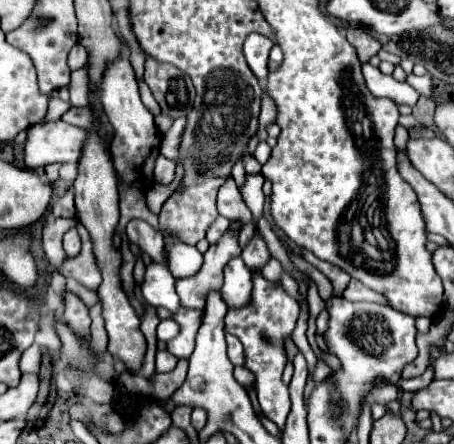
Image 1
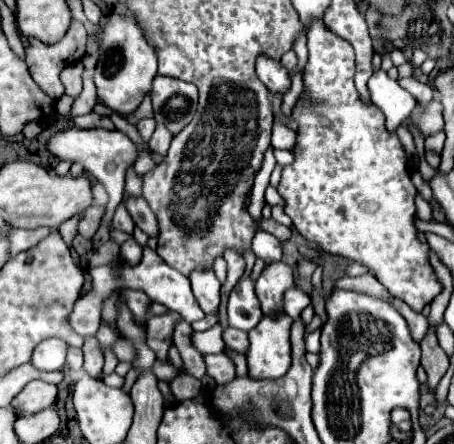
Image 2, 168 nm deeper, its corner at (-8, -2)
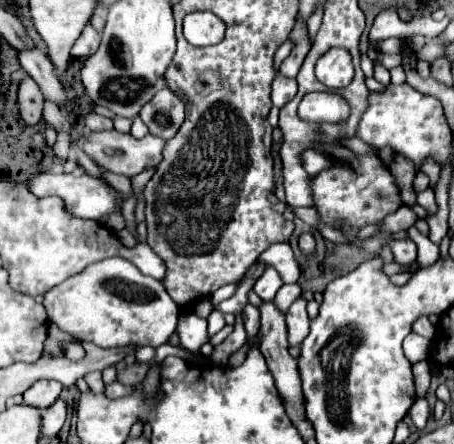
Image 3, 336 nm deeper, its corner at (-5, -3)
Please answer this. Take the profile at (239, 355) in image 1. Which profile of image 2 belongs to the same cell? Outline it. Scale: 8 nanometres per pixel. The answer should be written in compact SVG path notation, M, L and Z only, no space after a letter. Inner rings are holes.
M244 277L236 283L236 287L230 293L228 301L228 321L230 327L250 331L254 329L262 319L262 309L254 293L254 281L252 277Z

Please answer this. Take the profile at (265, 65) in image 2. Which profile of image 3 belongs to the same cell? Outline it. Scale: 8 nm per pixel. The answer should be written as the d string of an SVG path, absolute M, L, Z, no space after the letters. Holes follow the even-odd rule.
M281 74L275 76L273 80L273 92L271 92L271 100L277 108L285 106L289 100L293 100L297 94L297 80L293 78L285 78Z

